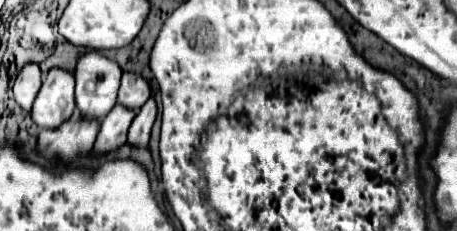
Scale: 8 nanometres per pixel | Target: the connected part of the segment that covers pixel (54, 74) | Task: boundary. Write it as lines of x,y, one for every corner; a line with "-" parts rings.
53,68
49,70
37,98
31,118
39,128
51,128
63,124
75,112
75,98
73,98
75,78
71,72

